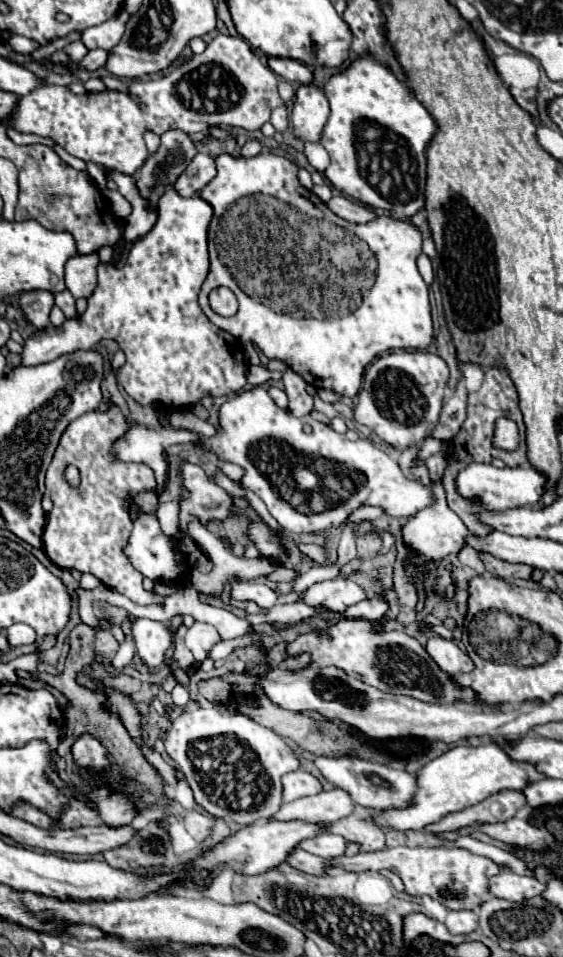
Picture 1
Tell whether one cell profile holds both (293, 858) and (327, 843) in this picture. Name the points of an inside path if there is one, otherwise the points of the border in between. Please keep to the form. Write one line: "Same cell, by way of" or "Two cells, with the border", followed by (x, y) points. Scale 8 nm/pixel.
Two cells, with the border (298, 847), (302, 848), (303, 850), (306, 850), (308, 853), (315, 854), (315, 856), (326, 858), (329, 861)

